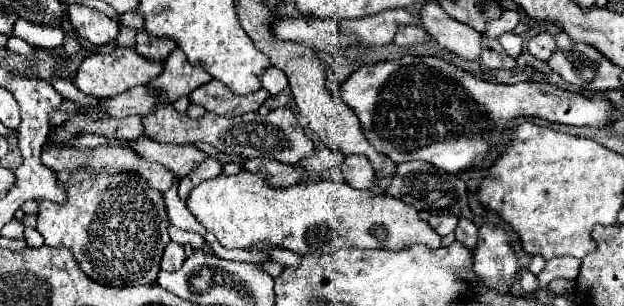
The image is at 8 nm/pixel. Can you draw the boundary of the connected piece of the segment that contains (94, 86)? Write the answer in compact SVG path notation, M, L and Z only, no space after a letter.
M119 47L109 55L95 53L81 63L73 83L85 95L91 95L97 99L105 99L107 95L119 95L131 87L147 85L151 79L155 79L163 71L163 63L145 63L145 61L147 59L143 59L135 49L127 49L127 47Z

